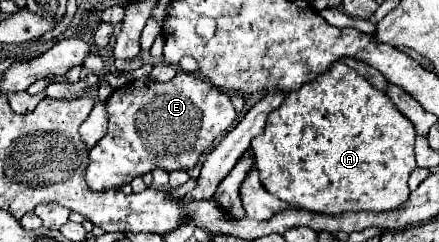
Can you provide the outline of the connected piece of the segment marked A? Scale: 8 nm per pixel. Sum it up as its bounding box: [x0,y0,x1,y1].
[251,62,417,214]

